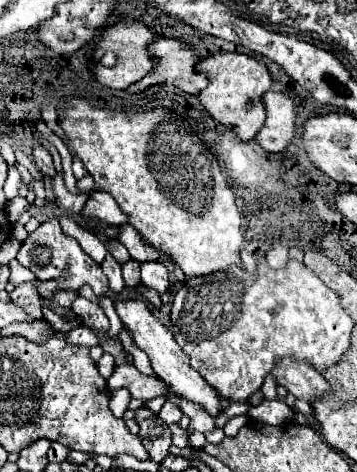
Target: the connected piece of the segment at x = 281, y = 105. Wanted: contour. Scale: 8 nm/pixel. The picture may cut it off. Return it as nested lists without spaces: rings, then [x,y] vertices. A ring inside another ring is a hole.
[[[275,91],[263,93],[263,103],[267,119],[255,135],[255,141],[269,153],[281,153],[295,135],[295,103]]]

